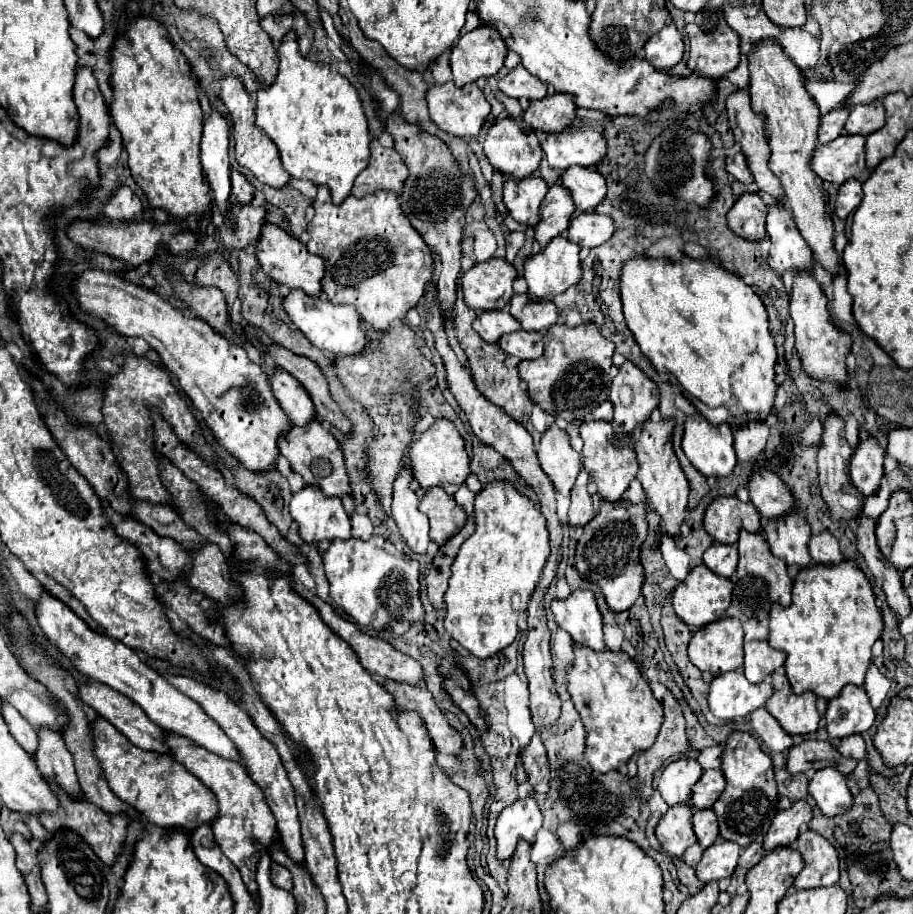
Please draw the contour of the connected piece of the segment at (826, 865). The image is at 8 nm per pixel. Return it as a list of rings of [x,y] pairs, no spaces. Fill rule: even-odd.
[[[807,829],[797,839],[797,851],[803,855],[805,867],[797,875],[793,887],[831,887],[839,881],[839,857],[835,847],[819,833]]]

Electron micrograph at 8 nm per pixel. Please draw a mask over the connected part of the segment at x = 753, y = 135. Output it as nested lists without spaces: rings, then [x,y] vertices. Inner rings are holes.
[[[741,89],[737,91],[735,95],[731,95],[727,99],[727,117],[729,117],[729,125],[733,129],[733,135],[735,135],[735,143],[741,145],[741,153],[747,157],[747,163],[749,163],[749,171],[753,173],[753,179],[759,187],[759,191],[765,191],[769,193],[775,201],[783,201],[785,195],[783,195],[783,189],[781,189],[781,183],[779,179],[771,173],[767,161],[769,161],[769,145],[767,145],[767,139],[765,139],[765,131],[763,131],[763,119],[761,115],[757,115],[753,109],[751,109],[751,97],[749,97],[749,91],[747,89]]]

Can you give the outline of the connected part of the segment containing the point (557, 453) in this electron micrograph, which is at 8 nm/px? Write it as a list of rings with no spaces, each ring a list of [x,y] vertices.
[[[551,425],[539,443],[539,463],[561,495],[569,495],[581,471],[581,455],[569,445],[569,437],[557,425]]]

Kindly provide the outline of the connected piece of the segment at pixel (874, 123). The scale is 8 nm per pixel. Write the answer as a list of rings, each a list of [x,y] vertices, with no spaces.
[[[873,101],[867,105],[853,105],[851,115],[845,123],[845,133],[851,135],[871,135],[885,125],[885,109],[881,101]]]

